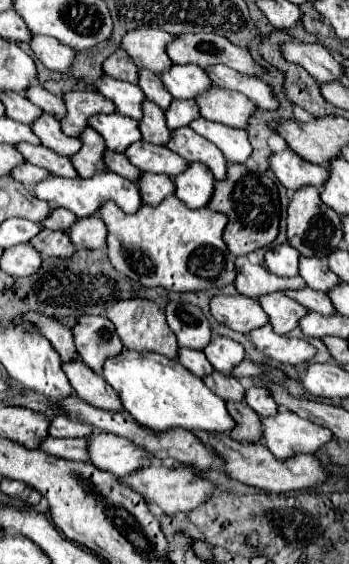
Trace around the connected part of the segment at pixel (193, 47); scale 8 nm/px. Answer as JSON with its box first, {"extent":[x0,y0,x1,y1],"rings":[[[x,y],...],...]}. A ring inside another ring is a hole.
{"extent":[167,33,267,75],"rings":[[[185,33],[175,37],[175,41],[167,47],[167,55],[171,57],[173,63],[179,65],[197,65],[201,69],[207,69],[211,65],[223,63],[229,65],[231,69],[237,69],[239,73],[245,75],[265,75],[267,71],[251,57],[247,47],[233,45],[221,35],[213,33]]]}

